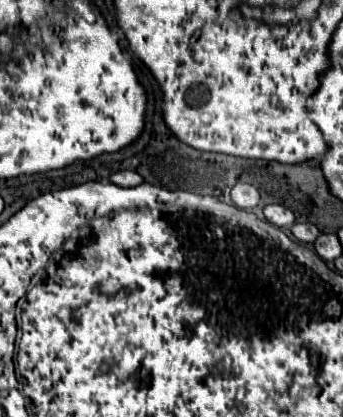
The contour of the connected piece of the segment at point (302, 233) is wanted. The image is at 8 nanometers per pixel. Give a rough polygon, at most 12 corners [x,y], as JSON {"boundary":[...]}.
{"boundary":[[295,223],[291,227],[295,239],[313,243],[319,229],[311,223]]}

